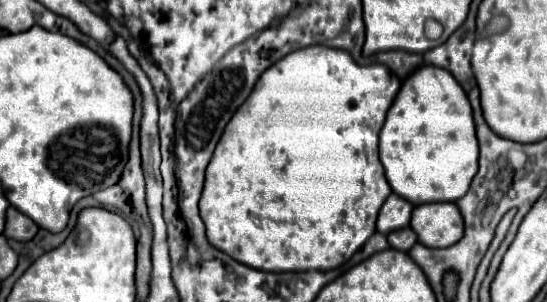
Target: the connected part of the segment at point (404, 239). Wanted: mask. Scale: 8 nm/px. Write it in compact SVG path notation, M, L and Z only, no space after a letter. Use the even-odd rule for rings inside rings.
M401 228L401 230L389 232L387 240L389 240L391 248L401 250L401 252L409 252L413 248L413 244L417 242L417 236L415 236L415 232L411 228Z

